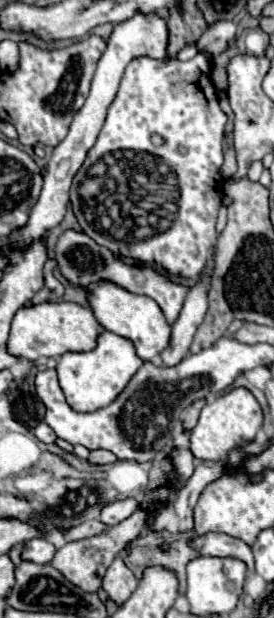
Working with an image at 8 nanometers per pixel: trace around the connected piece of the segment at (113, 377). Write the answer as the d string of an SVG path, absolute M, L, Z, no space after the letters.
M104 330L98 336L98 348L94 348L94 352L68 352L60 356L56 372L68 404L78 412L96 412L118 398L142 364L144 362L136 356L134 346L126 338Z

